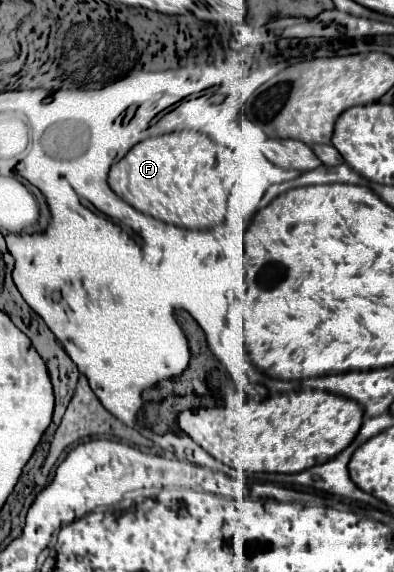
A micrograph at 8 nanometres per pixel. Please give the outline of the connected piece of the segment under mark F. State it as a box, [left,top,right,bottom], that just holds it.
[108,131,234,229]

